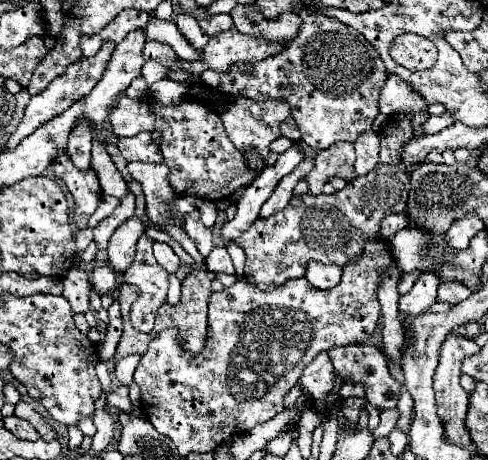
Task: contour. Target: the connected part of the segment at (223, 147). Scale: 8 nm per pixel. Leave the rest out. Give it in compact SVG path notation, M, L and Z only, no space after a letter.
M120 96L116 100L116 106L110 114L112 132L116 136L132 136L142 130L156 130L160 132L162 144L162 156L170 168L170 184L180 196L198 196L202 200L224 200L240 186L252 184L252 180L258 176L256 172L250 172L244 164L244 156L236 146L232 146L222 118L216 114L216 110L206 108L204 104L186 98L184 102L176 106L164 106L152 98L132 100L128 96Z

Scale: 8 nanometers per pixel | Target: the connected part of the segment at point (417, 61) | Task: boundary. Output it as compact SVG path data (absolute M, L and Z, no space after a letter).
M405 33L394 38L390 56L408 70L428 70L434 66L438 52L430 40Z

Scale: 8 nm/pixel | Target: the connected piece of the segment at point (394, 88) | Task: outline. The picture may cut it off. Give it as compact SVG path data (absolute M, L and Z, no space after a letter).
M388 76L384 88L380 90L380 100L378 100L380 112L386 116L392 114L426 114L428 104L424 98L414 92L412 86L408 86L402 78Z

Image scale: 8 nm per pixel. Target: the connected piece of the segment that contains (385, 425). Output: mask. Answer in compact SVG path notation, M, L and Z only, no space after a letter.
M384 410L384 412L380 412L380 424L378 424L378 428L374 430L374 438L388 436L388 434L392 432L392 428L396 426L398 416L400 416L398 410Z

